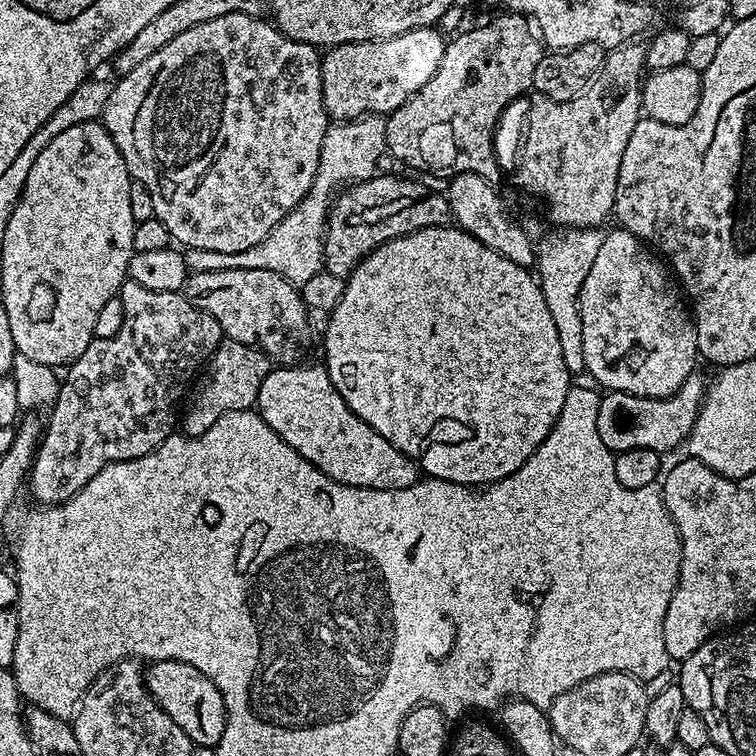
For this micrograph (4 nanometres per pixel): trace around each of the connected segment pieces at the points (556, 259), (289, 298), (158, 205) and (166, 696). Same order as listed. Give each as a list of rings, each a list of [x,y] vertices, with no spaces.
[[[600,228],[563,229],[564,236],[556,236],[538,260],[538,283],[546,298],[546,306],[554,317],[554,327],[558,330],[558,343],[562,346],[562,359],[566,361],[566,370],[570,374],[585,371],[582,358],[582,314],[580,313],[580,295],[582,284],[586,282],[586,274],[590,274],[590,266],[594,266],[594,258],[598,255],[598,246],[602,246],[604,236]]]
[[[218,270],[192,272],[184,282],[184,297],[204,308],[218,322],[227,339],[261,348],[276,366],[299,364],[305,359],[312,328],[297,285],[270,270]]]
[[[235,12],[234,14],[222,14],[222,18],[214,18],[210,22],[202,22],[202,26],[190,26],[190,30],[182,30],[182,34],[178,34],[178,38],[170,38],[170,42],[166,42],[166,46],[162,46],[162,50],[154,50],[154,54],[150,54],[150,58],[146,58],[146,62],[134,66],[134,70],[130,70],[130,74],[119,77],[113,83],[110,102],[106,102],[106,110],[102,117],[103,126],[110,134],[110,138],[114,138],[114,146],[118,146],[118,154],[122,154],[122,162],[126,162],[126,170],[132,175],[133,181],[146,186],[146,191],[148,191],[151,200],[154,202],[155,219],[160,220],[162,226],[166,226],[166,230],[177,245],[184,244],[180,246],[185,249],[214,250],[218,254],[238,254],[238,250],[250,250],[250,246],[258,246],[258,242],[262,242],[262,238],[266,238],[266,234],[270,234],[270,230],[274,226],[278,226],[278,222],[282,222],[282,218],[286,218],[286,214],[290,214],[290,210],[294,210],[294,206],[298,206],[298,202],[302,202],[302,198],[306,198],[306,190],[310,190],[310,182],[314,182],[314,174],[318,170],[318,158],[322,154],[322,138],[326,134],[330,123],[328,112],[324,109],[322,70],[320,69],[321,59],[321,53],[313,45],[303,44],[290,39],[288,36],[283,36],[276,29],[275,24],[267,19]]]
[[[157,660],[146,668],[148,693],[155,698],[158,706],[186,730],[193,745],[202,748],[215,748],[222,738],[222,730],[226,730],[226,706],[222,702],[222,694],[214,682],[202,670],[194,670],[181,660]]]

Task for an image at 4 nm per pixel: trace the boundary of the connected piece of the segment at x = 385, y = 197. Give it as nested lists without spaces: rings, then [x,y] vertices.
[[[377,174],[369,180],[355,181],[337,195],[328,212],[323,271],[347,278],[355,270],[356,263],[369,256],[380,244],[399,236],[409,236],[423,228],[447,225],[452,219],[447,195],[443,191],[435,192],[416,180]]]

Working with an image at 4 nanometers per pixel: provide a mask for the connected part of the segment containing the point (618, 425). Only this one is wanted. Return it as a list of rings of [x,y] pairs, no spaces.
[[[699,374],[688,376],[682,387],[667,398],[609,391],[600,398],[598,435],[613,454],[639,448],[667,454],[671,448],[676,448],[679,444],[681,447],[692,433],[692,427],[704,401],[705,391],[706,380]]]

